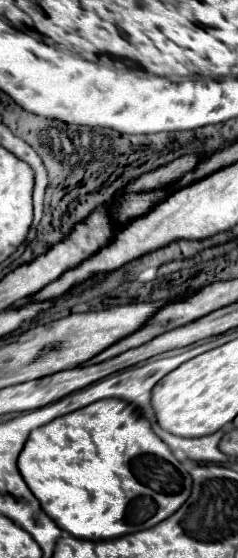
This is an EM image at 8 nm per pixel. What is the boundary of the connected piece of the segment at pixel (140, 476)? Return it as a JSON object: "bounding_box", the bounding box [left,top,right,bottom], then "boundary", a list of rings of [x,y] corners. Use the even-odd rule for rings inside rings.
{"bounding_box":[18,398,192,540],"boundary":[[[104,398],[82,410],[60,416],[30,432],[18,456],[18,470],[40,500],[44,512],[76,538],[110,540],[156,526],[172,516],[190,496],[192,478],[170,448],[152,432],[140,408],[118,398]]]}

